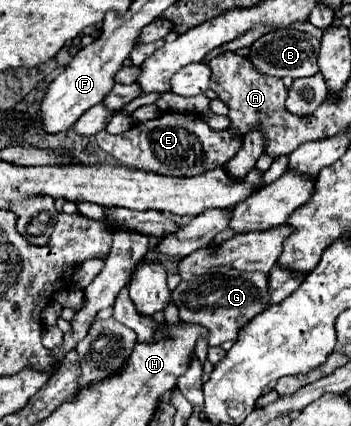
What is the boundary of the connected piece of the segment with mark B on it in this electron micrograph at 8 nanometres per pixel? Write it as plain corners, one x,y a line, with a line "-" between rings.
286,28
286,30
274,30
274,32
258,38
252,44
252,52
248,58
252,60
254,68
260,70
262,74
270,74
276,78
284,78
284,76
304,78
304,76
314,76
318,72
318,64
316,64
318,52
320,52
320,40
318,38
304,34
300,30

